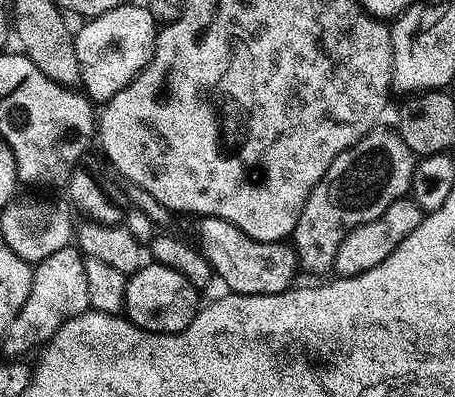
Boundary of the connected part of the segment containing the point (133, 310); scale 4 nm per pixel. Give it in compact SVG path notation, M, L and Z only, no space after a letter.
M154 263L141 267L141 271L130 274L125 291L125 316L137 327L150 333L179 333L201 308L200 290L185 275L164 265Z

